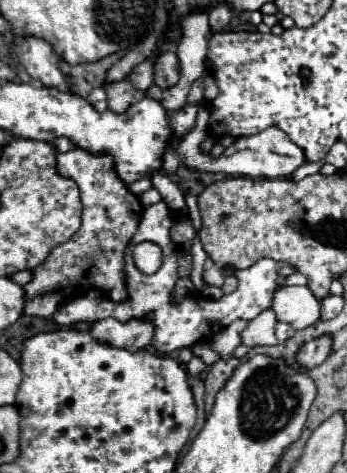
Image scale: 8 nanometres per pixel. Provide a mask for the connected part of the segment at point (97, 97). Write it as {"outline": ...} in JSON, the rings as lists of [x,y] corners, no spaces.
{"outline":[[[102,87],[92,89],[92,93],[88,95],[88,101],[90,101],[90,105],[92,105],[96,111],[106,111],[106,109],[108,109],[108,105],[106,105],[106,93],[104,93]]]}

